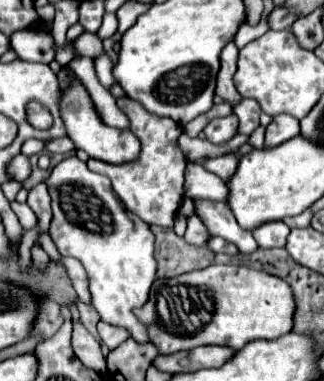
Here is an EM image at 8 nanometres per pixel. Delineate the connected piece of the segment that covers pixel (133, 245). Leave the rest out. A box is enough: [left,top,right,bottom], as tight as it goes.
[45,155,157,341]

